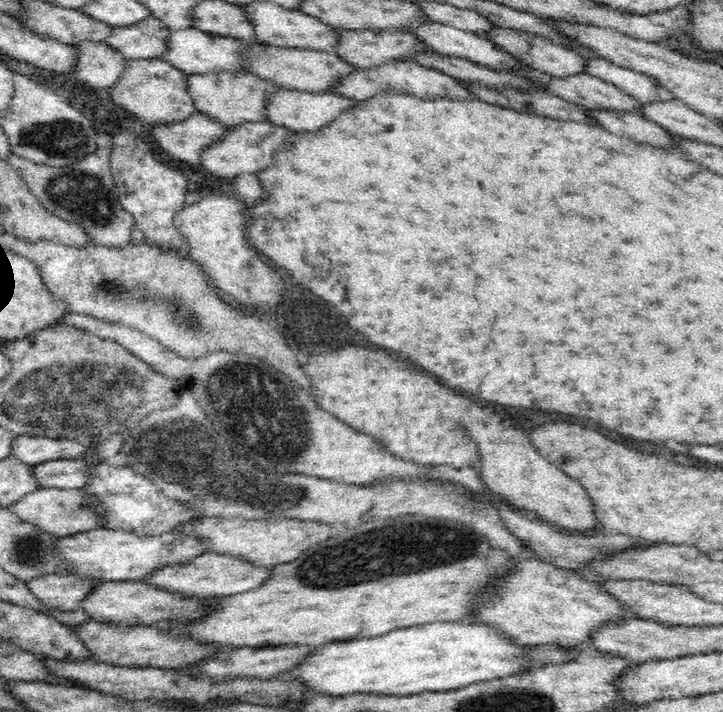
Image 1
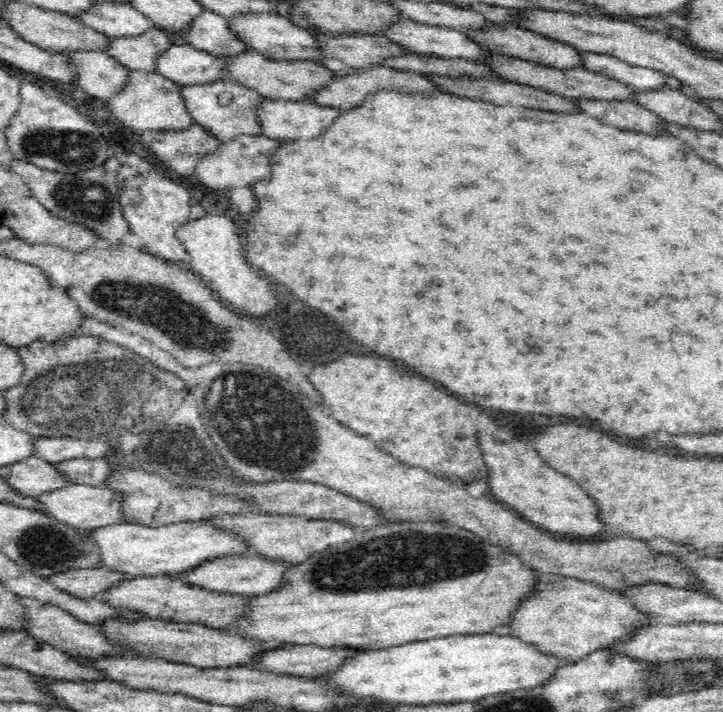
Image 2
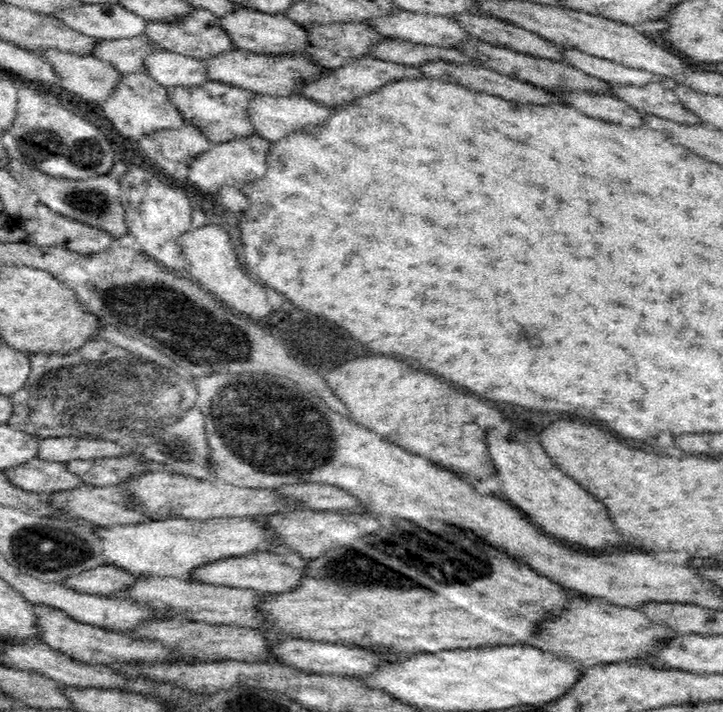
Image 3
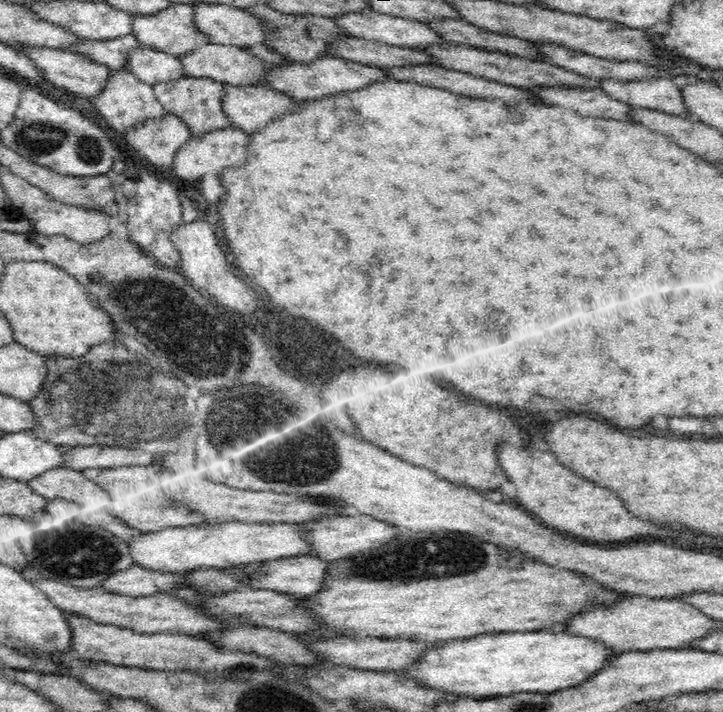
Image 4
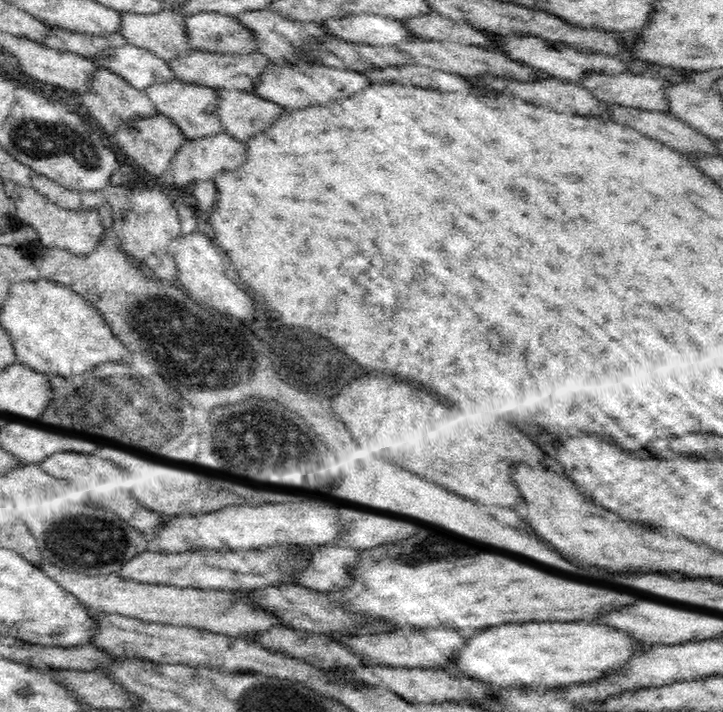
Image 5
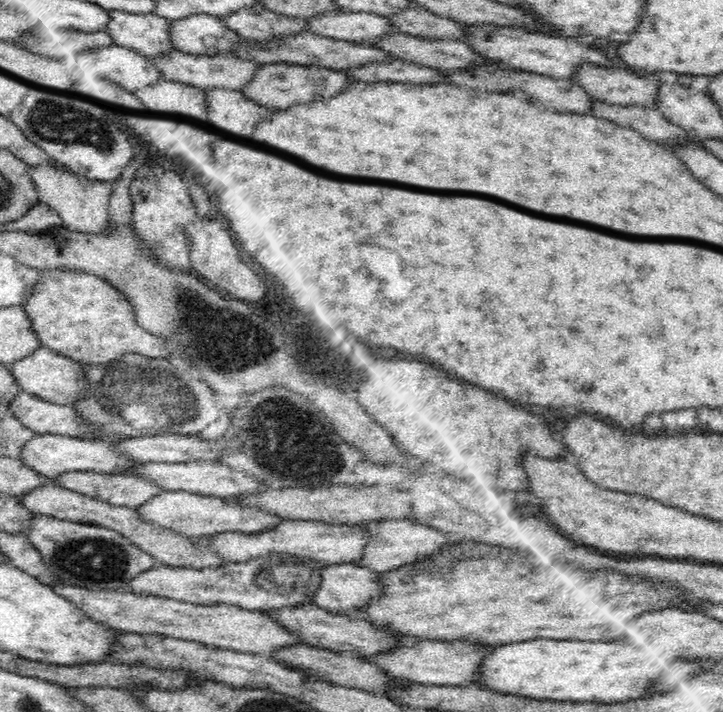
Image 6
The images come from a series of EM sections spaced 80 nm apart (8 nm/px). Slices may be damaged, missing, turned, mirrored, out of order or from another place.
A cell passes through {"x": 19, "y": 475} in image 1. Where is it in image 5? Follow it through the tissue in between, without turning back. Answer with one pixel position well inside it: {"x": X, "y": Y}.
{"x": 94, "y": 472}

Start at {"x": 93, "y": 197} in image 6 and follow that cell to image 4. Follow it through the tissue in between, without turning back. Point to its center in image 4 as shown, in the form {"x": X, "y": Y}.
{"x": 84, "y": 225}

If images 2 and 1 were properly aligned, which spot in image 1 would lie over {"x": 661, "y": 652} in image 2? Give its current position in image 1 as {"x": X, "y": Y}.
{"x": 669, "y": 653}

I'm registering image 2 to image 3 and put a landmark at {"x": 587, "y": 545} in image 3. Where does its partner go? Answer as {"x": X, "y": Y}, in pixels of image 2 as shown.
{"x": 588, "y": 540}

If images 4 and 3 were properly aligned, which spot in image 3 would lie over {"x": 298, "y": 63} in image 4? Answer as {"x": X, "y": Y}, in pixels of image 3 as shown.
{"x": 316, "y": 66}

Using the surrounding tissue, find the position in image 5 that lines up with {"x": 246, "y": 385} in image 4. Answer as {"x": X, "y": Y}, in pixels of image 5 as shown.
{"x": 244, "y": 392}

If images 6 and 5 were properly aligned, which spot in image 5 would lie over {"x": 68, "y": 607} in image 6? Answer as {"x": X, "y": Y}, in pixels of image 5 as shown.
{"x": 72, "y": 593}

